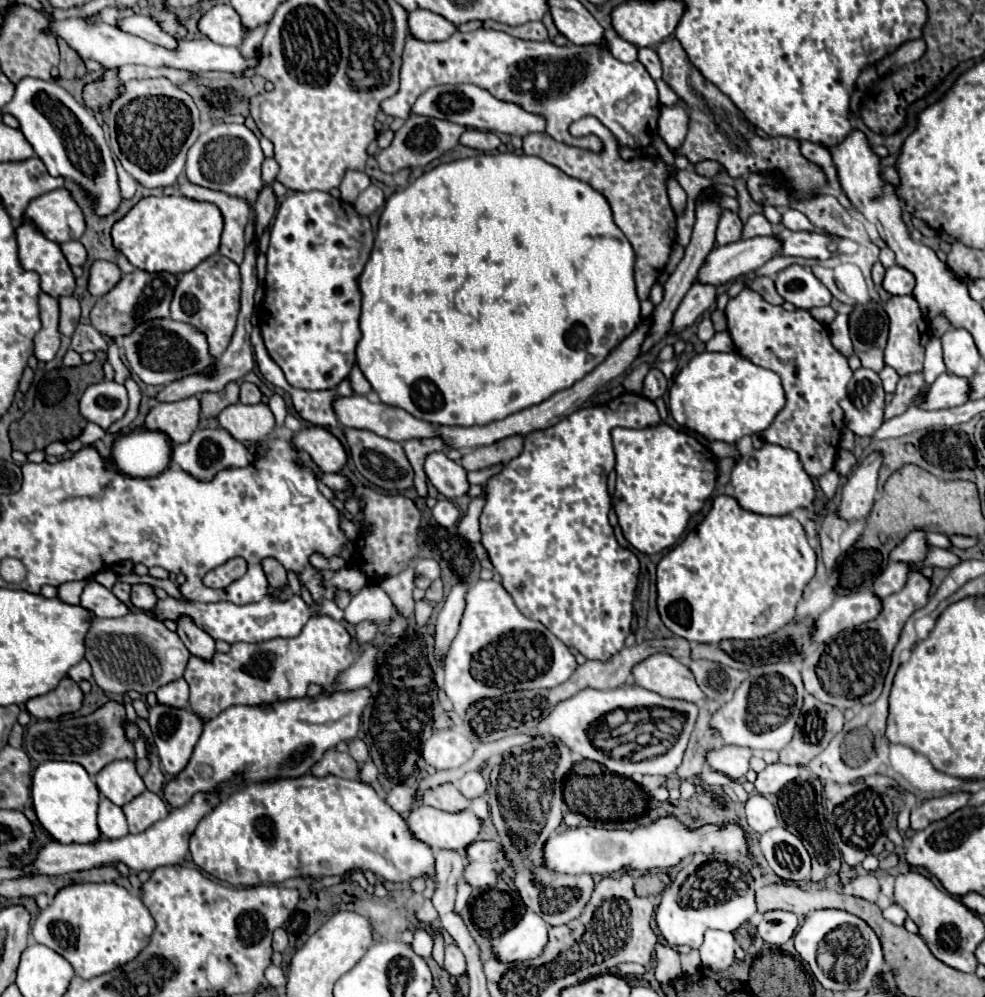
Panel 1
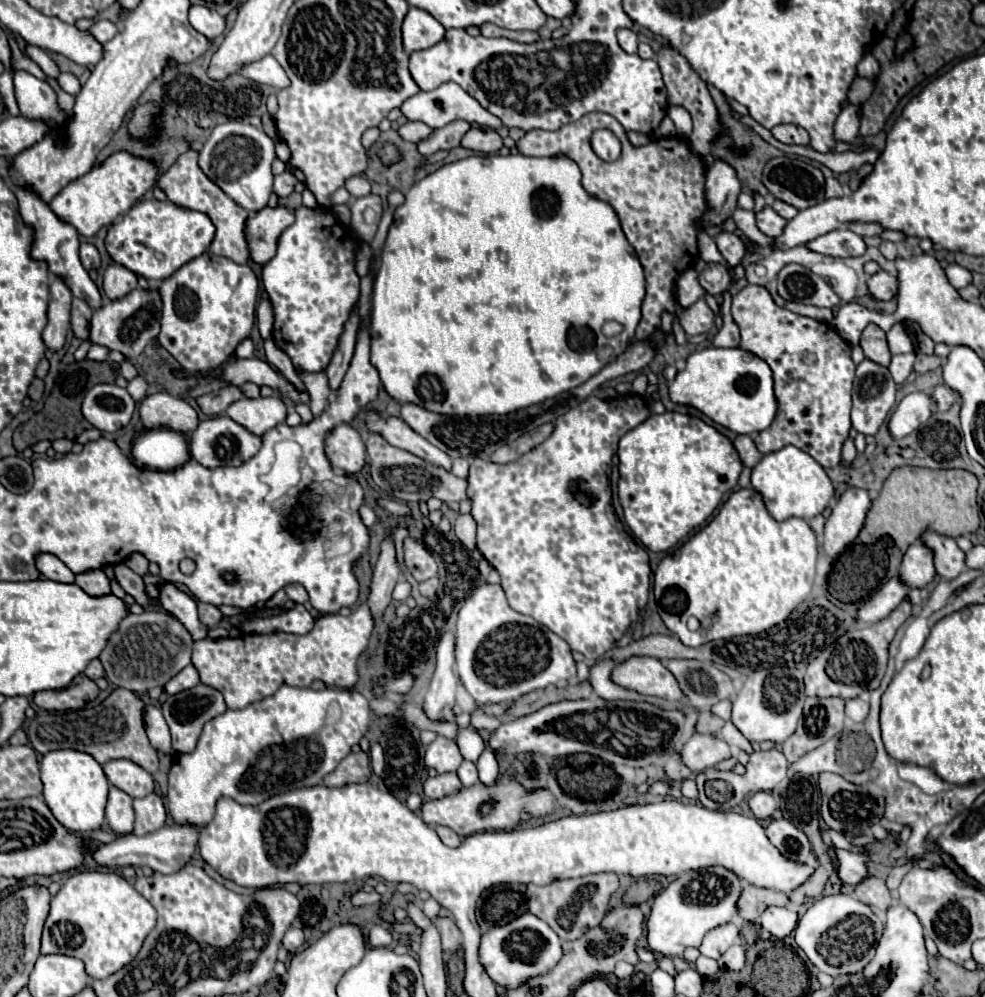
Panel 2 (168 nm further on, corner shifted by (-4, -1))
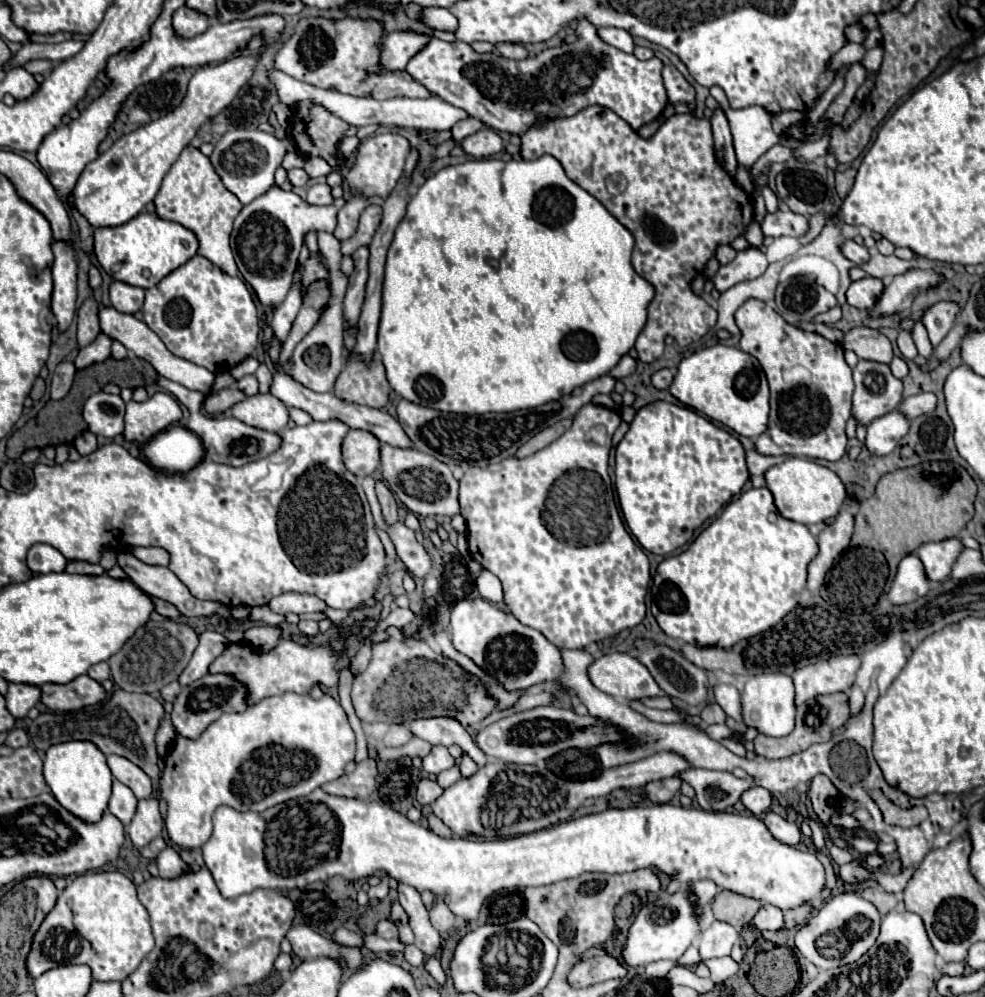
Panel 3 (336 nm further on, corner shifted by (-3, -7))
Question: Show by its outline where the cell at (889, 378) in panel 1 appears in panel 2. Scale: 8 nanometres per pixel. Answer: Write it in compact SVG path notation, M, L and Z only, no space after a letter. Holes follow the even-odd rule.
M914 352L912 354L896 354L896 356L892 356L892 362L890 362L888 370L890 370L890 374L892 374L896 384L906 382L906 378L910 376L912 364L914 364L914 356L916 356Z

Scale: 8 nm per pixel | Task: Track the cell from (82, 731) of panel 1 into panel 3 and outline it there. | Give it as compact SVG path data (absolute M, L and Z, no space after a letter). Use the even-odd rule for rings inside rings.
M115 690L109 702L101 704L99 708L93 710L79 710L79 712L67 712L67 714L57 714L57 712L45 712L39 714L31 726L27 728L31 744L35 746L37 752L45 752L47 748L63 742L93 742L105 756L117 754L133 764L137 764L151 780L157 778L157 762L159 756L155 752L155 730L159 726L159 720L163 718L163 704L155 700L149 694L131 694L123 690ZM141 740L143 740L143 756L141 756Z

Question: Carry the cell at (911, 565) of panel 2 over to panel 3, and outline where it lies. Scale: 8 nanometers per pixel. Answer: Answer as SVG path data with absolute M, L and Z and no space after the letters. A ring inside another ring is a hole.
M951 538L951 540L943 540L943 542L921 544L915 550L915 556L921 560L921 564L925 568L925 576L933 582L941 582L941 580L949 578L951 566L957 560L959 552L961 552L961 540Z

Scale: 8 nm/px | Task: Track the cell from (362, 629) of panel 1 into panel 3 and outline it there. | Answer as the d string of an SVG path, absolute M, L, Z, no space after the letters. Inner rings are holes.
M377 482L375 488L377 488L377 498L379 498L379 504L383 510L383 520L387 524L395 524L397 522L397 504L395 504L393 494L389 492L389 488L383 482Z

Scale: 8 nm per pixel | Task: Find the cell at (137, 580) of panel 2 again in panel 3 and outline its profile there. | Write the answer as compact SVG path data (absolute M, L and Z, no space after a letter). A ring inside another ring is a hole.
M151 598L153 600L153 604L155 604L155 610L161 614L161 616L167 616L167 618L171 618L171 620L177 620L179 618L179 612L177 612L177 608L173 606L173 604L167 604L165 600L159 600L159 598Z

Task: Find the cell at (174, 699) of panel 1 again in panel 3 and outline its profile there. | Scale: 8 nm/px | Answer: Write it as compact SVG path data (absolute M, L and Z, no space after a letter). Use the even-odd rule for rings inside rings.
M205 630L199 636L199 646L197 646L191 662L187 664L187 668L179 676L179 684L189 686L191 682L205 676L211 660L215 660L215 656L219 656L219 652L223 652L225 646L227 646L227 638L223 634L213 632L213 630Z

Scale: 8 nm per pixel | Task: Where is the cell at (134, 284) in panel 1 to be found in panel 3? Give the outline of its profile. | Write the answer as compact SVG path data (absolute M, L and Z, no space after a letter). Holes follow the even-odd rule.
M99 334L89 346L79 350L79 354L75 358L75 366L77 368L87 368L87 366L91 366L95 362L107 360L109 354L111 354L111 342L113 340L107 334Z

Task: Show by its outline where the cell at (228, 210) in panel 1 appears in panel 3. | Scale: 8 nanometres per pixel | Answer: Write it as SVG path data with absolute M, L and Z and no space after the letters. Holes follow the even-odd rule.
M193 146L183 148L181 156L165 174L153 202L155 202L159 218L175 220L197 234L201 256L211 260L229 276L239 274L229 238L233 230L233 220L241 212L243 204L239 204L239 200L235 200L235 196L231 196L231 192L227 192L223 184L219 184L219 176L215 176L215 170L211 168L209 158L203 156L199 148L193 148Z

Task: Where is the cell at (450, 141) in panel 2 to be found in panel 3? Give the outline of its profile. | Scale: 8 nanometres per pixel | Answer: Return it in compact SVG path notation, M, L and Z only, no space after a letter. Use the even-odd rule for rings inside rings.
M467 118L467 120L461 120L459 124L455 124L455 128L451 130L451 134L453 134L453 140L457 142L457 144L461 144L467 136L471 136L471 134L475 134L477 130L481 130L481 122L479 120L475 120L475 118Z

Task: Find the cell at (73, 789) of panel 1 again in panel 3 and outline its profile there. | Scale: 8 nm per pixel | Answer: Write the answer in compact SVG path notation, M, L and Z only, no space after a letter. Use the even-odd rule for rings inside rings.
M67 742L51 746L43 760L43 776L47 786L51 788L51 794L67 812L77 816L85 824L101 820L111 796L113 776L107 768L105 756L99 752L99 748L95 748L95 744Z

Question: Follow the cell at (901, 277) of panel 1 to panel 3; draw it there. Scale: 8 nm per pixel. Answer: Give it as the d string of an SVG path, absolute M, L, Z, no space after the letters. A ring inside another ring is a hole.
M867 276L863 280L857 280L847 290L847 302L855 308L873 308L875 302L883 294L883 282L879 278Z

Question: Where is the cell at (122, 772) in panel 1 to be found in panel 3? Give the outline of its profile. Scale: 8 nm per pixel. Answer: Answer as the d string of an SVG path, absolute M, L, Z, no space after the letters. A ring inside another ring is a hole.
M107 756L107 764L113 778L131 788L131 792L137 798L151 798L153 794L151 778L139 766L131 764L129 760L123 760L123 756Z

